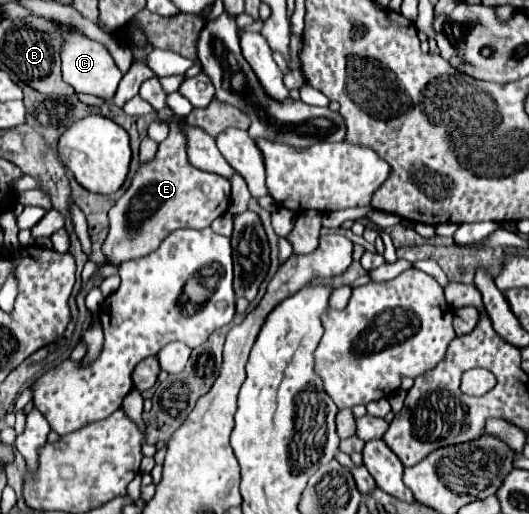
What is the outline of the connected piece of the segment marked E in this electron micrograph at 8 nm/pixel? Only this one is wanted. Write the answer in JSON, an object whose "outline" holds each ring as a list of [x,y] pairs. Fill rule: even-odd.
{"outline":[[[164,108],[158,112],[158,118],[166,120],[170,126],[168,138],[158,146],[156,158],[138,168],[124,196],[108,212],[110,232],[102,244],[102,252],[112,266],[154,252],[160,242],[178,228],[210,226],[228,210],[230,204],[230,180],[198,170],[188,162],[186,146],[178,144],[178,126],[182,122],[174,120],[174,112]]]}

